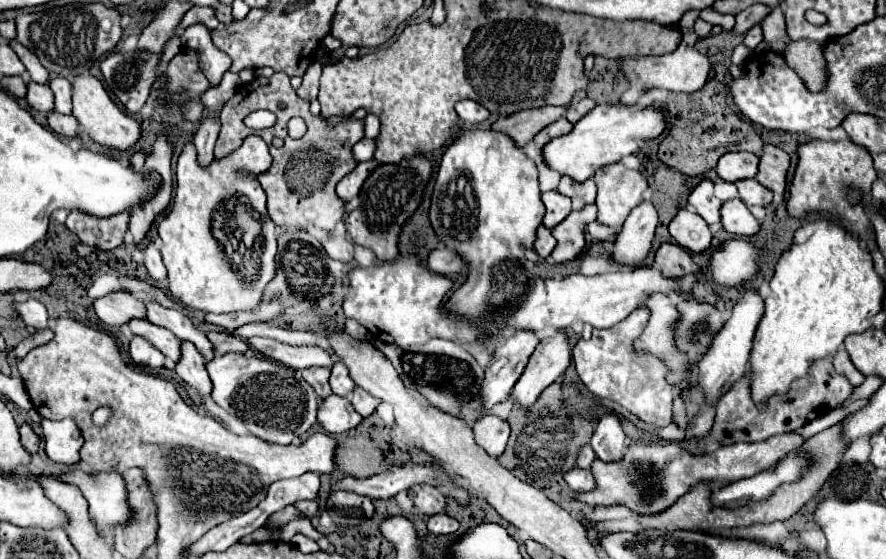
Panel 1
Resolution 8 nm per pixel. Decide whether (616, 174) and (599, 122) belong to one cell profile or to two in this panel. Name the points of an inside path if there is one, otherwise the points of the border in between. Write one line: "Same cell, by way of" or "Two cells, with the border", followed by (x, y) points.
Two cells, with the border (593, 178), (595, 176), (595, 173), (601, 167), (606, 167), (607, 165), (612, 165), (620, 162)

